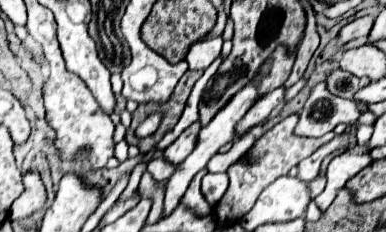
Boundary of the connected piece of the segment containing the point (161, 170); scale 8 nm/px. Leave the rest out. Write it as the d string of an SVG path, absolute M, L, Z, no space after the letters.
M162 157L150 161L148 167L146 167L146 171L148 171L150 175L154 175L154 181L164 181L166 177L170 177L170 173L174 173L174 169L176 169L176 167L170 165L168 161L164 161Z

